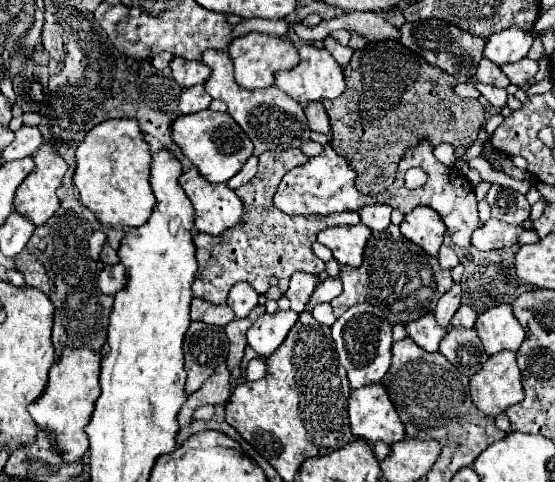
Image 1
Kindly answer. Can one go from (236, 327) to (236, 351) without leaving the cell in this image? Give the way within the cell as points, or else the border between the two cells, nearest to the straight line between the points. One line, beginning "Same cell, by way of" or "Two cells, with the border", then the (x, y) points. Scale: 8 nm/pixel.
Same cell, by way of (239, 339)

